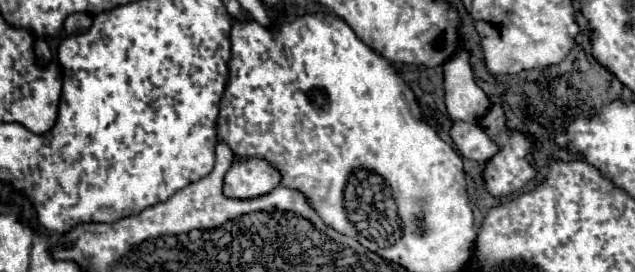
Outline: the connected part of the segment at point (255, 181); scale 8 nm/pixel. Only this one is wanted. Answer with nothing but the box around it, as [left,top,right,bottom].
[224,159,280,199]

